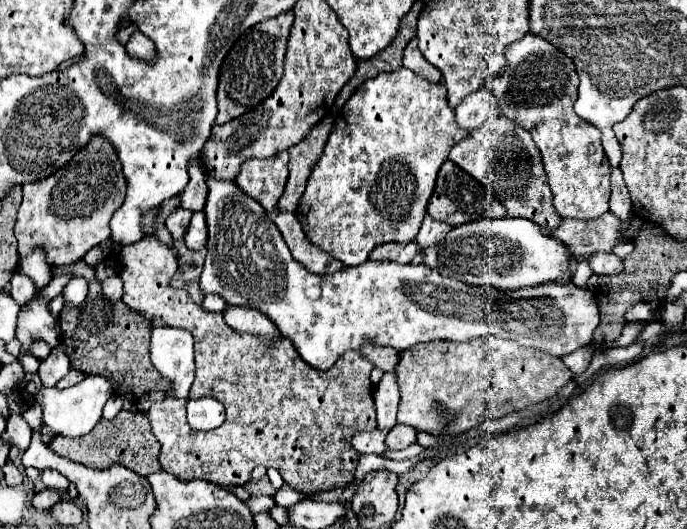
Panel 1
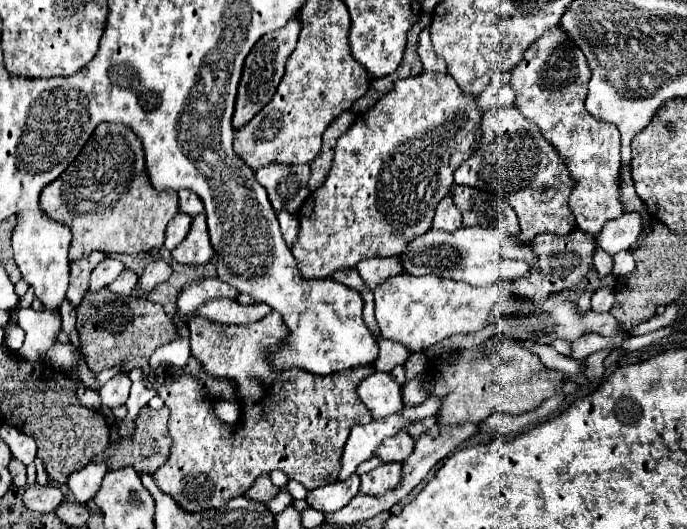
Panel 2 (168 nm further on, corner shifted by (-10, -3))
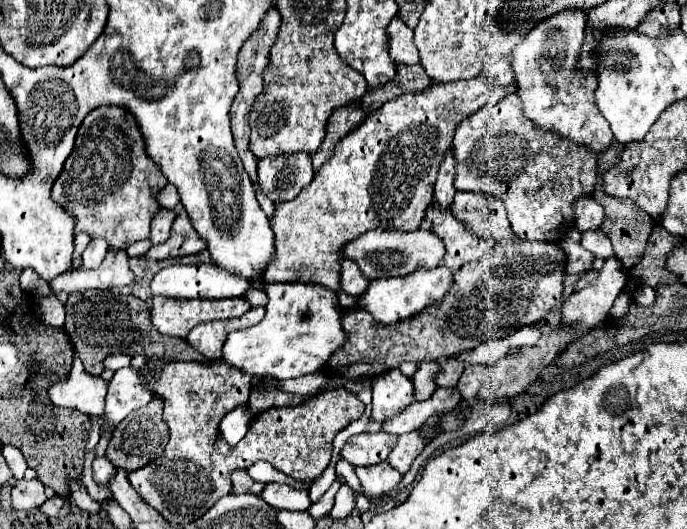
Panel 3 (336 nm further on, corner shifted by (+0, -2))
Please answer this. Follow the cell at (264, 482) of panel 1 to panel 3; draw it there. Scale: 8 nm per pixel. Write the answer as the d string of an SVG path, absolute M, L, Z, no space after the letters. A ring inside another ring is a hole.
M233 471L233 493L251 493L251 495L261 495L263 483L255 481L247 471Z

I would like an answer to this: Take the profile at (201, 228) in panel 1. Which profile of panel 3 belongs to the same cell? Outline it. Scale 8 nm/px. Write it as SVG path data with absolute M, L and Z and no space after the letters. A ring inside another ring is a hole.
M181 211L173 223L171 229L171 237L169 241L161 243L161 245L153 245L147 251L147 259L153 261L161 261L165 257L181 257L181 255L195 255L201 253L205 249L205 241L197 235L197 231L193 229L189 215L185 211Z

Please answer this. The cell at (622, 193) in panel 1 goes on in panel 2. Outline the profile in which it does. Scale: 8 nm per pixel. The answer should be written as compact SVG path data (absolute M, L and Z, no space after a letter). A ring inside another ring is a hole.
M623 214L617 220L611 220L603 226L599 234L595 234L597 246L607 254L617 254L621 250L629 250L631 244L639 238L643 228L643 220L639 214Z

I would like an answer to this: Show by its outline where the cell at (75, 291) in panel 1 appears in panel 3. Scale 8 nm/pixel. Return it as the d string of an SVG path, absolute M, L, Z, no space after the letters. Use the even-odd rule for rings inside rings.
M91 239L83 251L83 269L97 269L107 255L107 243L101 239Z

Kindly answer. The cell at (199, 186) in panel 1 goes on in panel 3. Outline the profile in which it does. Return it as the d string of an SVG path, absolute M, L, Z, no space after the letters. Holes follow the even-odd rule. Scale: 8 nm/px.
M167 185L159 195L157 195L159 199L161 199L161 205L165 207L165 209L177 209L179 205L181 205L181 199L179 199L179 193L177 193L177 189L175 189L175 185Z

